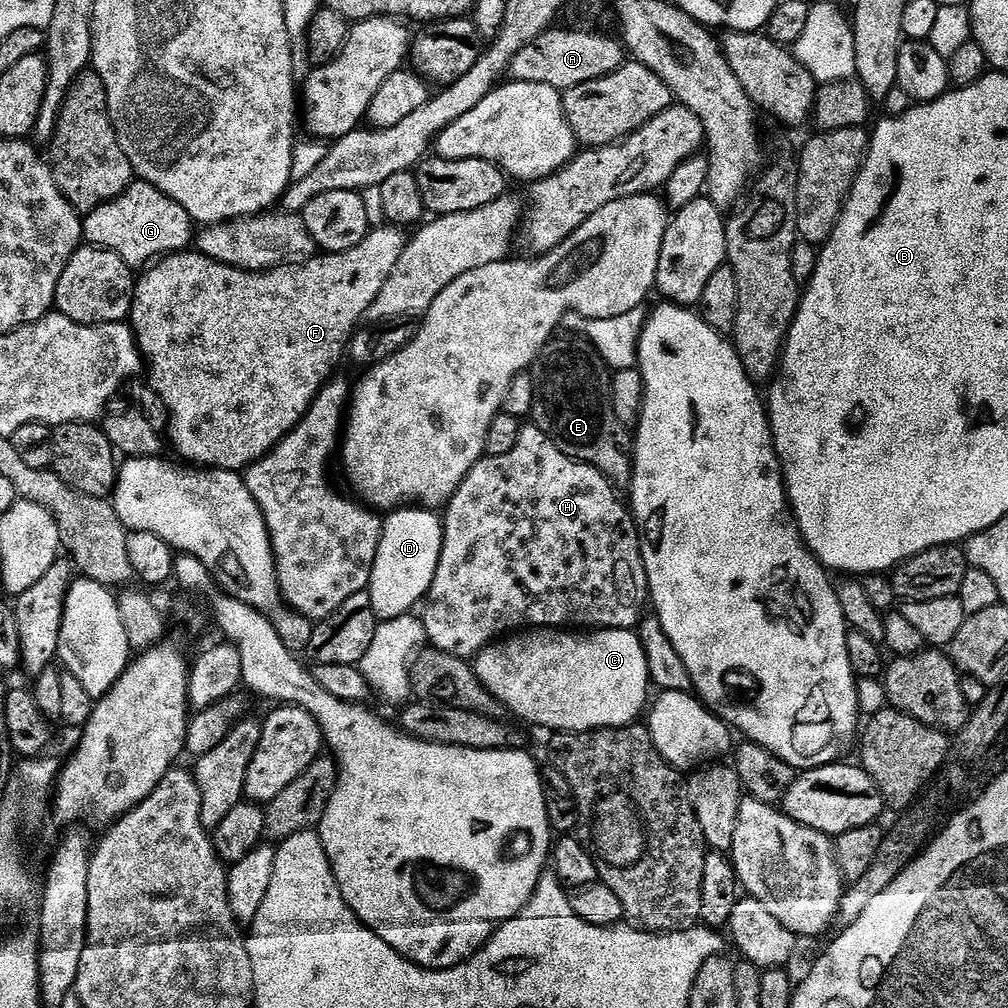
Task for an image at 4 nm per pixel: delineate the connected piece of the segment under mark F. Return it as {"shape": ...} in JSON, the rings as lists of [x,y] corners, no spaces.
{"shape":[[[383,226],[384,228],[373,227],[369,232],[364,235],[362,242],[358,242],[358,246],[354,246],[350,250],[345,252],[329,252],[327,254],[316,254],[311,258],[301,259],[299,262],[285,262],[277,267],[267,270],[249,270],[246,268],[238,268],[235,264],[223,264],[217,260],[212,260],[211,257],[205,256],[203,252],[199,250],[185,250],[183,252],[173,252],[153,263],[151,267],[147,269],[148,272],[143,277],[142,275],[136,281],[136,290],[132,294],[132,315],[130,317],[130,327],[132,329],[132,335],[136,338],[136,347],[140,350],[143,363],[148,363],[148,376],[152,389],[160,395],[162,402],[168,407],[168,427],[170,429],[170,444],[171,447],[176,447],[176,452],[181,461],[187,462],[192,466],[199,466],[201,468],[225,468],[227,472],[240,472],[247,469],[249,464],[253,464],[254,461],[260,460],[265,454],[273,448],[284,435],[290,431],[290,429],[302,419],[305,413],[308,412],[308,407],[312,404],[312,400],[320,392],[321,388],[328,383],[332,372],[336,368],[336,363],[340,360],[340,355],[345,355],[346,345],[349,343],[350,337],[357,329],[356,322],[365,314],[369,313],[372,304],[378,298],[378,294],[382,292],[382,286],[386,286],[386,278],[390,278],[390,274],[394,270],[394,266],[398,266],[398,258],[402,258],[402,250],[406,243],[406,235],[404,236],[405,229],[400,226]]]}

